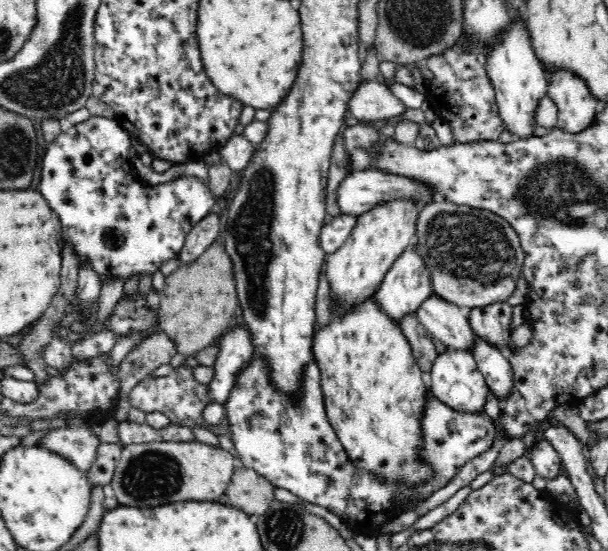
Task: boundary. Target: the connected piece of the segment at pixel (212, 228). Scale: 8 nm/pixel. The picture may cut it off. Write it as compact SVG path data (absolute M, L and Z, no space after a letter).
M213 209L199 223L191 226L191 232L187 234L183 248L179 254L183 265L194 262L209 248L209 244L219 238L219 214Z

